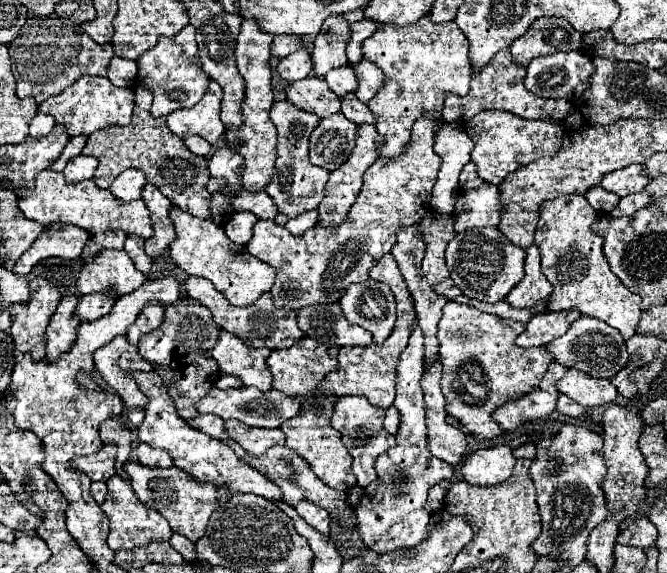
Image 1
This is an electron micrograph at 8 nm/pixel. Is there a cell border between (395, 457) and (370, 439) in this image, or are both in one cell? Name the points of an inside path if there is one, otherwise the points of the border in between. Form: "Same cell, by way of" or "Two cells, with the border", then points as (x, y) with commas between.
Two cells, with the border (363, 489), (378, 478), (378, 473), (375, 469), (376, 460), (380, 454), (383, 454), (386, 450), (393, 448), (397, 444), (396, 437)

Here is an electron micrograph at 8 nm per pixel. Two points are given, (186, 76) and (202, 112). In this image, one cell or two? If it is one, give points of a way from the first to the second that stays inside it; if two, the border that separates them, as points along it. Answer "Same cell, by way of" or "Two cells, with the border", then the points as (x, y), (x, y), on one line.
Two cells, with the border (166, 116), (172, 112), (195, 106), (204, 97), (211, 80)

